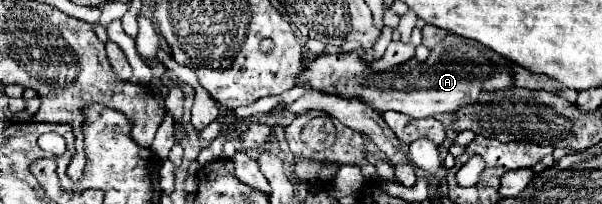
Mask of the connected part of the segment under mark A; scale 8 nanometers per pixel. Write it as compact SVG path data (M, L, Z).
M447 35L431 49L427 61L421 63L413 57L405 65L387 71L373 71L355 51L319 55L309 61L307 69L301 71L297 85L309 83L311 89L321 93L331 93L337 97L359 97L359 101L373 105L377 113L399 111L415 119L425 119L467 107L477 101L481 91L511 87L513 77L509 73L509 65L511 63L507 59L473 39Z

